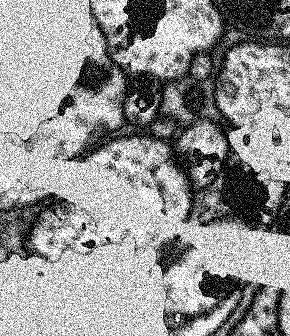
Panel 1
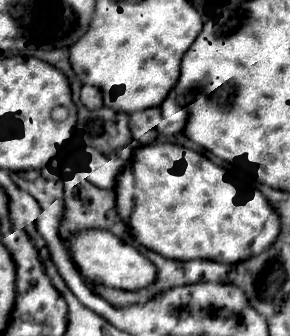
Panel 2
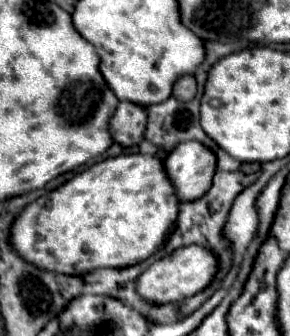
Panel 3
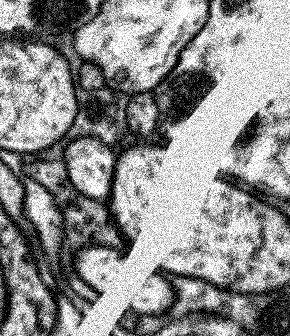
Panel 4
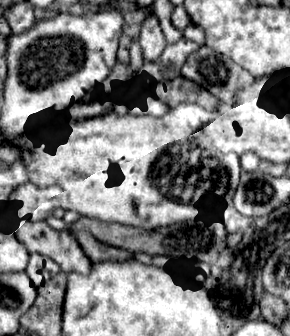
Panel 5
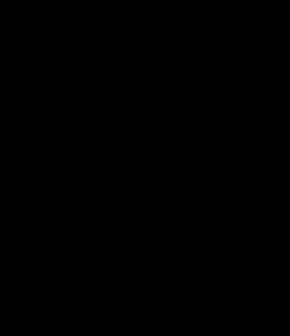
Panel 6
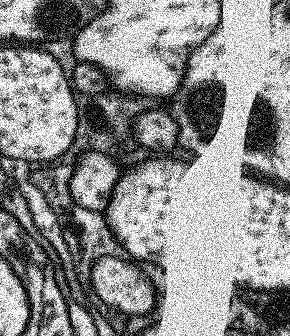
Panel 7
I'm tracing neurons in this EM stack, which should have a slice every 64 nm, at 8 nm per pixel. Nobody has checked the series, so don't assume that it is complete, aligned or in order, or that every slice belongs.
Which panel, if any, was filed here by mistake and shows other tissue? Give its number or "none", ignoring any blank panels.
5

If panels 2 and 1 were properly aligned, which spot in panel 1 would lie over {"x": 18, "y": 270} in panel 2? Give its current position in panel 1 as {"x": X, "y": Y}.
{"x": 272, "y": 303}

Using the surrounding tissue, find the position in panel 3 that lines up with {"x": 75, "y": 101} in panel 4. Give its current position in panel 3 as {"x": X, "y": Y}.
{"x": 199, "y": 111}

